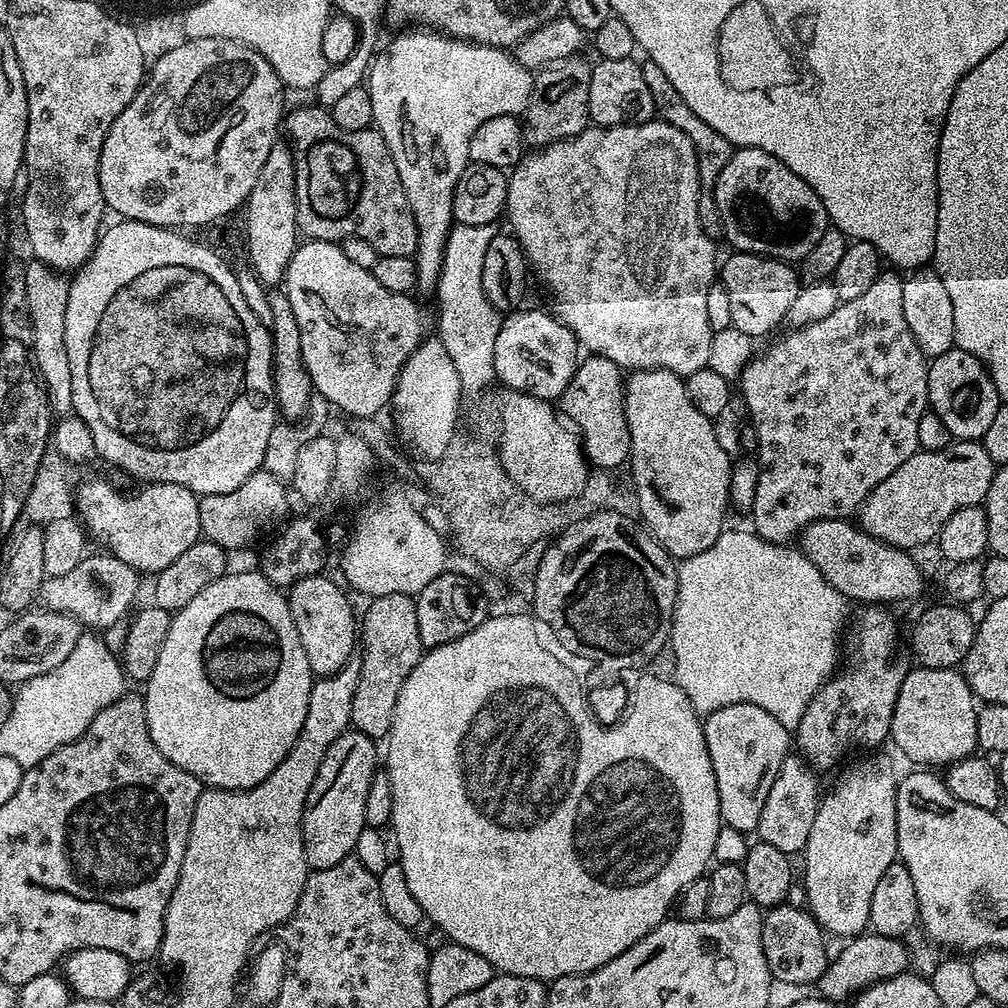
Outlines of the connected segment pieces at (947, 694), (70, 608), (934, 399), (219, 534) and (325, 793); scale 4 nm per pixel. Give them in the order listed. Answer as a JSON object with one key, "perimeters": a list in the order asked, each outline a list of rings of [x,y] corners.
{"perimeters":[[[[919,666],[913,667],[904,675],[902,682],[902,690],[898,690],[898,702],[894,702],[894,718],[892,719],[892,734],[890,737],[891,743],[896,743],[896,748],[908,760],[913,760],[913,765],[916,766],[936,766],[932,764],[941,764],[947,766],[958,762],[959,760],[966,759],[967,756],[973,755],[977,751],[976,747],[976,710],[978,701],[972,695],[972,687],[968,685],[968,681],[963,671],[956,668],[922,668]]],[[[89,554],[82,562],[78,562],[78,566],[74,566],[74,570],[47,577],[39,594],[43,607],[52,612],[73,616],[80,625],[88,627],[89,624],[92,627],[89,629],[92,630],[112,628],[120,619],[123,621],[129,615],[128,610],[140,592],[142,576],[126,566],[126,562],[122,562],[117,556],[103,555]]],[[[953,350],[935,357],[928,365],[928,402],[956,440],[983,441],[994,414],[1002,403],[984,363],[969,352]]],[[[261,468],[250,476],[238,489],[227,494],[200,497],[199,526],[205,539],[215,542],[226,550],[242,548],[254,541],[262,532],[287,519],[287,485],[278,477]]],[[[349,730],[334,738],[330,750],[326,750],[326,758],[322,758],[322,766],[318,766],[318,778],[314,778],[314,786],[310,786],[302,818],[309,869],[329,868],[355,853],[358,834],[362,834],[366,826],[366,794],[370,791],[370,782],[378,775],[376,748],[377,741]]]]}

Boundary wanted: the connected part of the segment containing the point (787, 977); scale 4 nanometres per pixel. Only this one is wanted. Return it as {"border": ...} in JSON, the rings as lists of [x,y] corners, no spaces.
{"border":[[[792,902],[777,904],[764,912],[762,922],[762,954],[766,954],[766,966],[773,981],[780,984],[815,985],[828,965],[830,952],[824,949],[826,933],[807,907],[795,908]]]}

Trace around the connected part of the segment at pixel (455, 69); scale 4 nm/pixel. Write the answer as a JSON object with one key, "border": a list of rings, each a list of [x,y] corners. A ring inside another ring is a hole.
{"border":[[[404,30],[401,36],[396,36],[388,44],[388,52],[381,51],[372,61],[366,77],[366,87],[370,94],[370,102],[374,105],[374,118],[372,123],[375,131],[386,142],[390,154],[394,158],[394,166],[398,166],[398,178],[402,178],[402,186],[406,190],[406,198],[410,202],[410,210],[414,210],[414,222],[418,226],[418,246],[416,247],[416,283],[419,291],[431,293],[440,280],[442,260],[444,258],[444,247],[448,241],[450,230],[454,227],[452,218],[452,195],[458,178],[464,173],[470,161],[468,151],[470,150],[470,138],[482,126],[482,122],[490,122],[490,118],[499,116],[519,117],[524,109],[528,107],[528,99],[532,93],[533,73],[516,61],[515,55],[509,54],[502,48],[489,48],[486,44],[474,44],[466,40],[454,40],[451,36],[435,30]]]}

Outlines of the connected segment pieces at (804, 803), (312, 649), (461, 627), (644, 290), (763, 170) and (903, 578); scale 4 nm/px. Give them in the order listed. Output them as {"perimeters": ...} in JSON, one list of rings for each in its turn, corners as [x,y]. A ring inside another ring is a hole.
{"perimeters":[[[[789,754],[786,757],[782,770],[778,770],[778,778],[774,778],[774,786],[770,786],[766,806],[762,806],[762,818],[758,818],[755,835],[759,843],[775,846],[789,854],[803,853],[810,838],[810,826],[814,826],[814,814],[822,799],[822,787],[815,778],[799,755]]],[[[327,574],[302,578],[287,589],[288,605],[298,626],[298,638],[302,638],[302,650],[306,650],[306,662],[310,662],[313,677],[329,676],[348,660],[353,659],[358,648],[358,616],[352,613],[348,596]]],[[[441,572],[428,582],[426,588],[415,597],[418,634],[425,649],[454,642],[454,638],[462,638],[462,634],[470,634],[470,630],[482,626],[482,622],[490,615],[485,594],[483,587],[474,589],[473,584],[468,583],[468,579],[461,578],[457,572]]],[[[659,118],[647,120],[644,124],[619,124],[613,128],[589,126],[574,138],[559,140],[545,148],[529,151],[511,169],[508,177],[506,220],[512,223],[511,235],[524,247],[524,254],[535,279],[537,276],[548,287],[556,319],[561,320],[575,334],[577,341],[589,353],[610,358],[610,362],[617,364],[621,370],[661,368],[686,378],[694,374],[694,370],[708,367],[713,333],[710,322],[706,319],[706,290],[718,276],[717,245],[702,230],[698,218],[699,193],[698,162],[694,146],[690,138],[686,138],[686,134],[678,130],[678,126],[670,126]]],[[[736,148],[732,153],[730,162],[726,162],[722,174],[718,174],[718,182],[716,183],[716,205],[720,211],[720,221],[724,227],[723,239],[729,240],[731,246],[738,252],[753,252],[756,256],[770,256],[773,260],[782,260],[785,262],[799,262],[806,258],[806,254],[810,254],[810,250],[814,250],[814,245],[822,239],[822,234],[826,234],[826,230],[830,227],[830,221],[826,214],[826,206],[822,206],[822,198],[818,198],[818,194],[814,190],[810,190],[810,186],[806,186],[806,182],[802,182],[802,178],[798,178],[798,174],[794,174],[794,170],[790,170],[782,162],[778,162],[778,158],[774,158],[770,154],[766,154],[766,150],[758,150],[757,148]]],[[[848,518],[819,520],[806,525],[798,537],[798,548],[806,558],[810,558],[810,562],[814,562],[814,566],[818,566],[822,578],[826,578],[826,582],[830,582],[830,586],[834,586],[838,594],[842,594],[849,602],[857,600],[857,605],[860,606],[893,606],[899,600],[914,599],[924,588],[921,565],[916,564],[905,549],[895,548],[866,534],[863,528]]]]}

